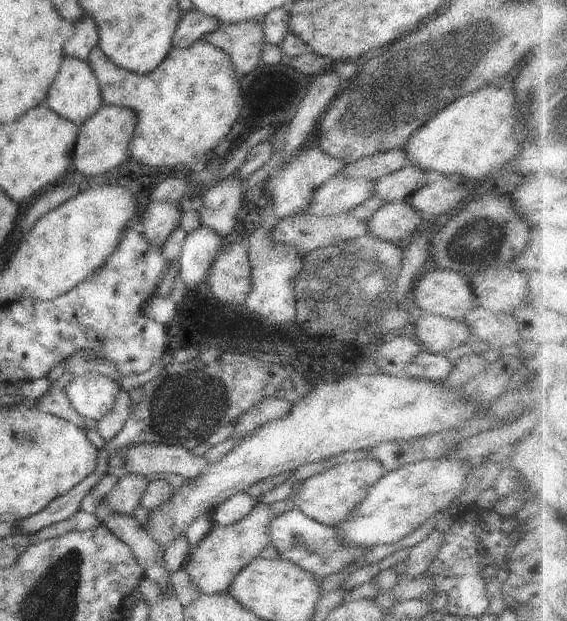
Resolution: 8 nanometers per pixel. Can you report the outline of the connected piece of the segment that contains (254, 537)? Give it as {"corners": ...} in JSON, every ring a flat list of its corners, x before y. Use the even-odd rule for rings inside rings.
{"corners":[[257,501,257,505,244,519,227,526,214,525,212,531,192,548,182,567,189,573,191,583,199,588,200,595,225,593,233,579,253,559,259,557,267,542,271,541,269,521,275,516,270,506]]}

